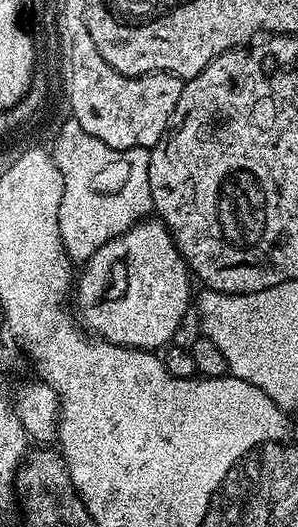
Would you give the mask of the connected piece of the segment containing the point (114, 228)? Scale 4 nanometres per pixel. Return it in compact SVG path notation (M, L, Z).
M69 123L70 149L58 149L58 164L64 169L67 188L62 192L62 199L56 207L58 233L62 237L64 251L73 264L83 265L106 241L118 237L123 231L141 222L153 214L152 194L150 193L150 154L142 153L132 159L118 158L101 143L83 135L75 123Z

